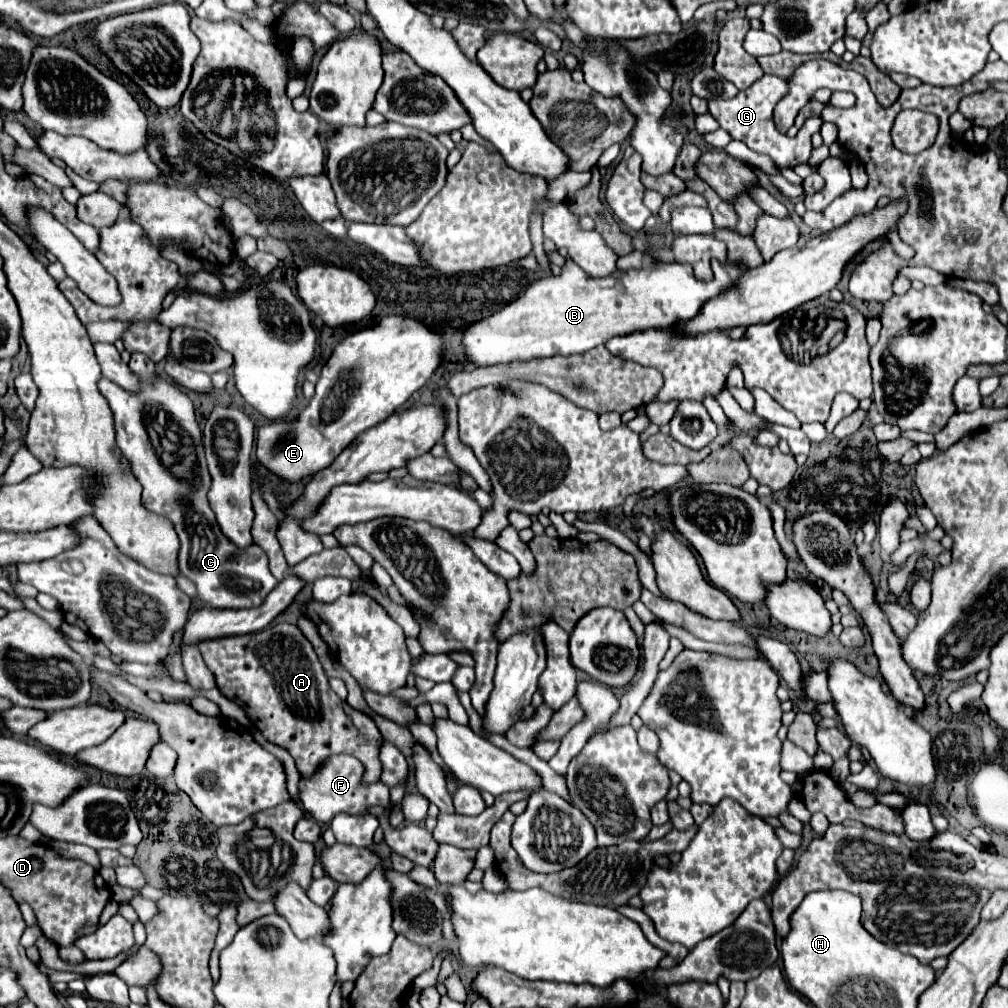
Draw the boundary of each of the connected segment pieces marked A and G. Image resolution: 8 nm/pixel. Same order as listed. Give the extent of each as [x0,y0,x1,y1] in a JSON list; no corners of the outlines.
[[198,624,382,784],[708,74,822,168]]

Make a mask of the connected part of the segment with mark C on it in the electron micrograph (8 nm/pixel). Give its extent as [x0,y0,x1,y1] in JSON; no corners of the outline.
[100,376,278,608]

